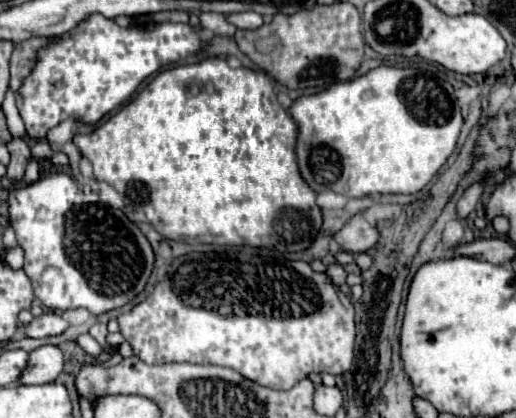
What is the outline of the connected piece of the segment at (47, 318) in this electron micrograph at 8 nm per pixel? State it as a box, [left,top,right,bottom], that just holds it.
[23,313,67,339]

